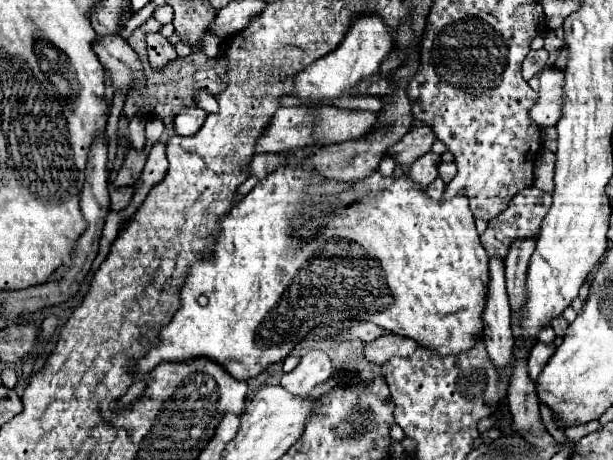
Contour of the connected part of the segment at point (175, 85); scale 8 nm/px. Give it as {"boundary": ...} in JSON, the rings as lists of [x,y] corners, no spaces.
{"boundary":[[[151,17],[145,25],[141,25],[141,27],[131,35],[131,41],[127,41],[127,43],[131,45],[131,49],[135,49],[135,53],[137,53],[141,65],[143,65],[145,79],[147,79],[147,85],[145,85],[145,87],[141,87],[141,89],[131,87],[131,89],[129,89],[127,101],[125,101],[125,107],[123,107],[123,113],[125,113],[127,119],[133,119],[133,117],[137,117],[137,115],[141,115],[141,113],[145,111],[145,115],[151,117],[151,119],[161,119],[163,123],[171,123],[173,117],[179,113],[179,109],[195,105],[193,93],[195,93],[199,87],[207,89],[211,95],[215,95],[215,93],[219,93],[219,91],[225,89],[225,81],[227,81],[227,79],[225,79],[225,65],[227,65],[227,61],[225,61],[221,55],[209,59],[209,57],[205,57],[205,55],[201,53],[199,47],[195,47],[195,49],[191,51],[191,55],[187,55],[187,57],[177,57],[177,59],[169,61],[163,69],[155,69],[155,71],[153,71],[151,65],[149,65],[149,59],[147,59],[147,51],[145,51],[145,33],[149,33],[149,31],[159,31],[159,27],[161,27],[161,23],[157,23],[157,21]]]}

